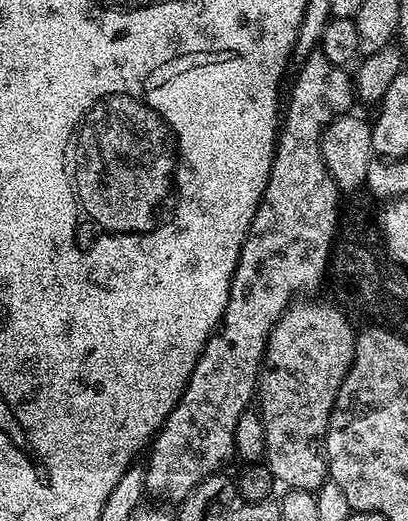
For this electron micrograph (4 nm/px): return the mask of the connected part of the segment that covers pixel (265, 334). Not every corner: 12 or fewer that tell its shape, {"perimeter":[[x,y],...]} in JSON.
{"perimeter":[[309,54],[222,321],[154,435],[181,504],[235,457],[266,342],[327,277],[340,191],[322,133],[351,71]]}

